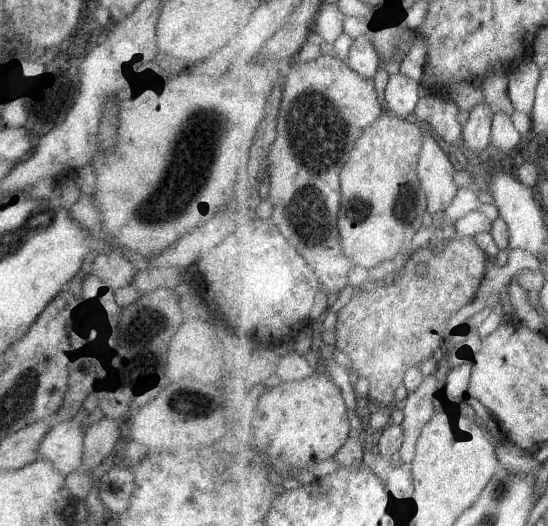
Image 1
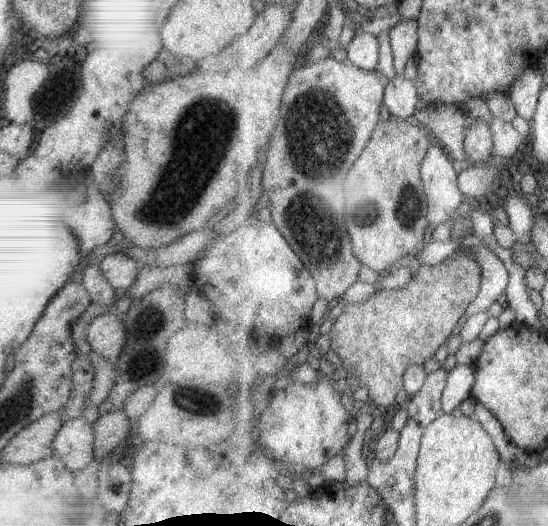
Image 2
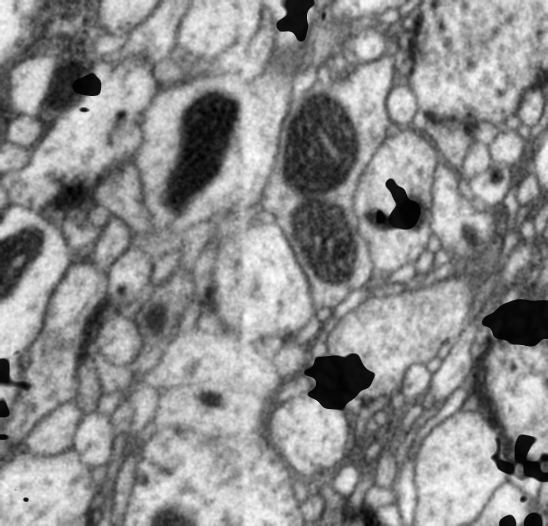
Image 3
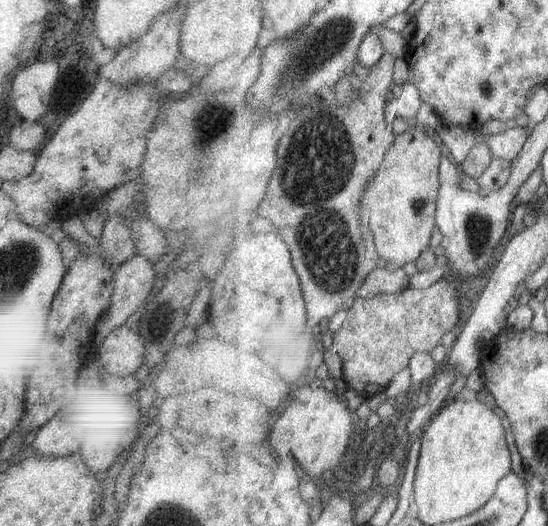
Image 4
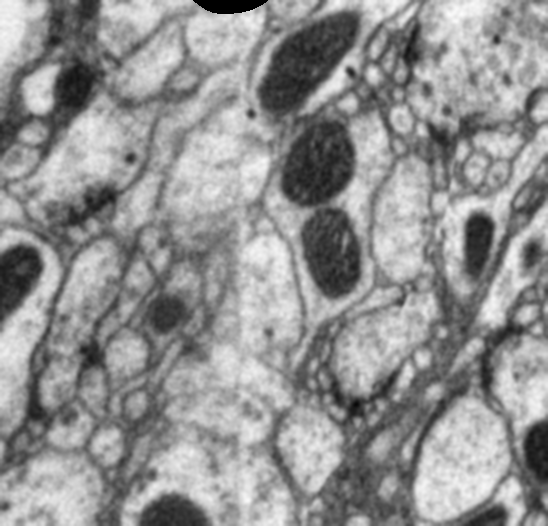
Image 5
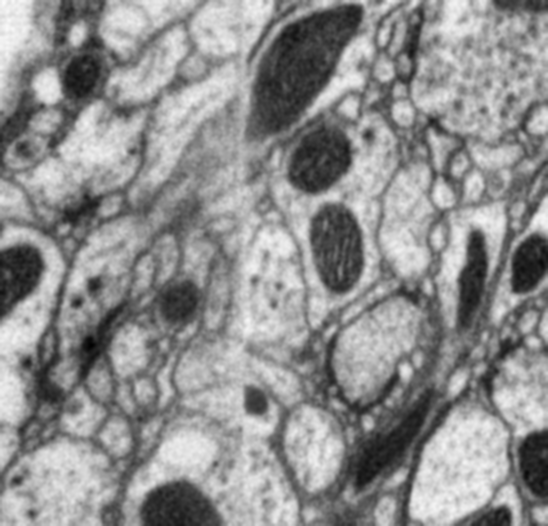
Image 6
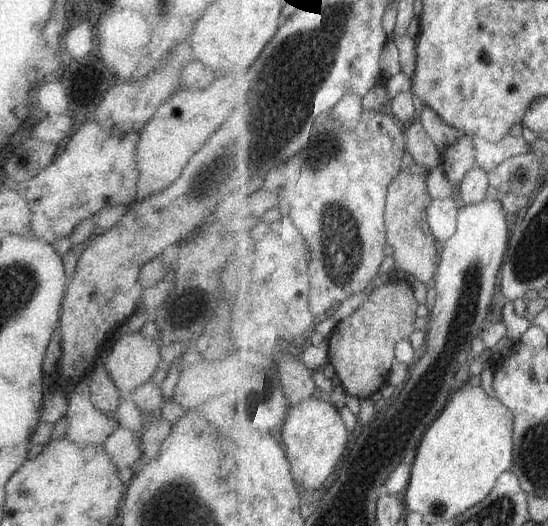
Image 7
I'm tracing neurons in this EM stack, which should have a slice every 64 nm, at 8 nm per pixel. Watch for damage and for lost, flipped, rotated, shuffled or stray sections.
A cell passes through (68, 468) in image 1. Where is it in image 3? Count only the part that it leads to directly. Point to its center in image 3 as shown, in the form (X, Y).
(94, 441)

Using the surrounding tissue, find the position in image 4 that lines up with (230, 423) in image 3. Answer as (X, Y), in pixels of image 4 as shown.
(227, 431)

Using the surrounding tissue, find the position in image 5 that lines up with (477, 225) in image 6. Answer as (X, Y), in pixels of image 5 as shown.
(480, 217)

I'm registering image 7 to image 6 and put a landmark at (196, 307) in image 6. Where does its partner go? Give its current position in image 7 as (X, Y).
(195, 317)

